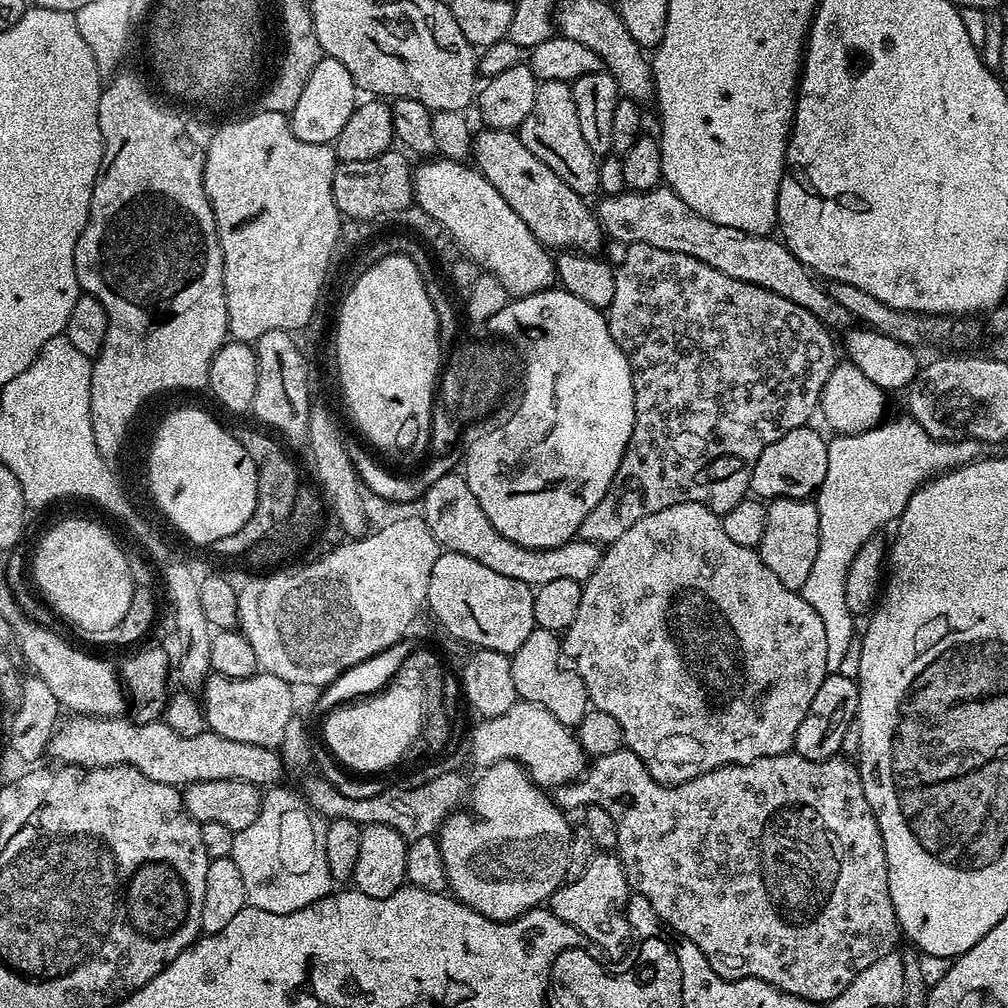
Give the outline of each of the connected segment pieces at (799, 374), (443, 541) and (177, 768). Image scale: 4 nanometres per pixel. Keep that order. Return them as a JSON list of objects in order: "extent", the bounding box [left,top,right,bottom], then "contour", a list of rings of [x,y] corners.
[{"extent":[599,244,838,529],"contour":[[[629,244],[623,251],[624,257],[620,260],[620,268],[618,264],[615,269],[614,302],[610,302],[606,309],[606,319],[610,334],[626,354],[632,371],[634,430],[630,434],[628,449],[622,454],[618,474],[614,474],[614,482],[602,498],[599,511],[605,512],[610,519],[617,520],[621,529],[634,526],[634,522],[646,518],[646,514],[654,514],[658,510],[666,510],[666,506],[678,506],[682,502],[698,502],[717,514],[723,514],[730,510],[730,506],[738,506],[738,502],[742,502],[749,495],[752,471],[754,462],[758,462],[758,454],[762,454],[762,450],[766,450],[770,442],[778,442],[782,434],[790,434],[790,430],[803,428],[811,421],[808,419],[811,418],[812,412],[814,416],[817,411],[822,386],[826,386],[826,378],[830,378],[838,363],[837,341],[835,344],[832,341],[833,333],[802,306],[760,285],[722,274],[721,271],[699,261],[698,258],[691,257],[690,254],[671,252],[649,244]]]},{"extent":[422,471,602,586],"contour":[[[455,471],[438,478],[438,482],[424,492],[423,504],[422,515],[426,526],[443,551],[474,558],[474,562],[482,562],[482,566],[495,570],[497,574],[506,574],[506,578],[539,586],[554,582],[554,578],[574,578],[583,582],[594,574],[594,570],[598,570],[602,548],[588,540],[573,538],[553,548],[527,548],[518,546],[518,542],[510,542],[510,538],[502,538],[502,534],[490,526],[490,518],[482,514],[482,506],[478,506],[478,498],[470,494],[470,486],[466,486],[463,475]]]},{"extent":[48,714,286,786],"contour":[[[79,714],[67,718],[69,720],[65,719],[57,727],[48,743],[50,756],[60,764],[75,764],[78,768],[128,764],[134,770],[142,770],[146,778],[154,778],[154,782],[177,786],[214,780],[241,780],[257,786],[276,786],[281,783],[280,775],[286,769],[277,749],[253,746],[251,742],[234,742],[234,738],[222,738],[222,734],[211,730],[194,734],[194,738],[182,738],[182,734],[174,734],[174,730],[162,722],[137,724],[131,718],[120,716]]]}]

